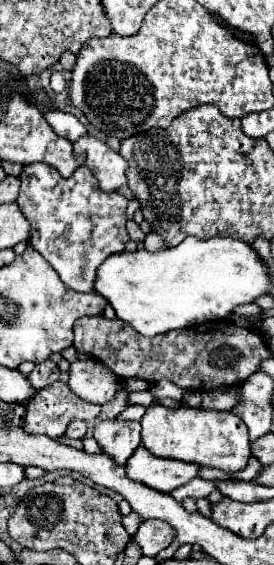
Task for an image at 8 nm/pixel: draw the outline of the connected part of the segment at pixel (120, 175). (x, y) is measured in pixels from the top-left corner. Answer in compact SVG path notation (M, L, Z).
M82 136L74 142L74 154L86 154L86 166L94 172L102 190L118 190L126 184L126 160L110 150L106 142L94 136Z

